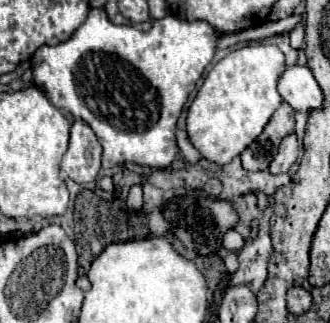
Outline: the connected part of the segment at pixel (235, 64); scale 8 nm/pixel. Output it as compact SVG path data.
M249 44L245 48L237 48L213 66L187 112L187 136L203 158L217 164L229 164L263 132L273 112L283 104L281 94L277 92L277 80L281 78L283 70L285 54L275 44Z

